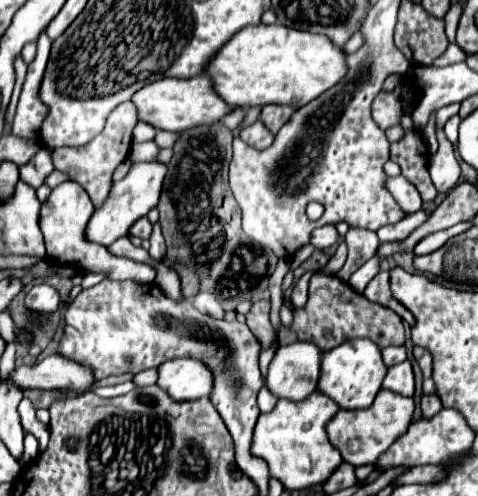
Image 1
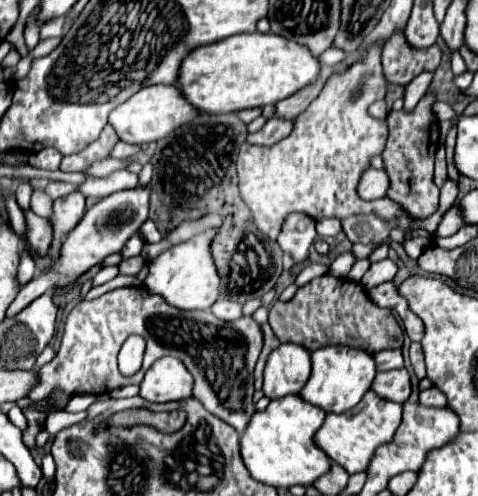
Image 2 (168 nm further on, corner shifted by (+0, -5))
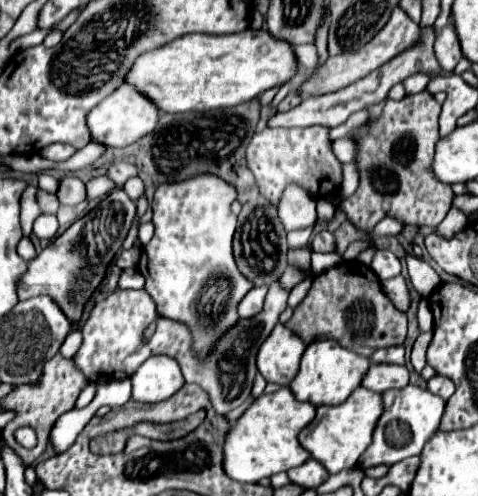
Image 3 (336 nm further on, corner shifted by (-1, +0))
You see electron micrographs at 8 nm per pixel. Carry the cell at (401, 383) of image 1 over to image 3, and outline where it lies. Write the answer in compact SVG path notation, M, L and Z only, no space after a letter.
M370 364L370 370L364 376L362 386L378 394L392 388L404 388L408 386L408 368L396 364Z

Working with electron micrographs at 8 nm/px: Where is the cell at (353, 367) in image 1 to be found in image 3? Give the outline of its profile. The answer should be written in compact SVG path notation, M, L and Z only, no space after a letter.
M318 340L312 342L300 362L300 372L296 374L294 382L290 382L290 390L298 400L312 402L314 406L338 406L346 402L346 398L360 386L362 378L366 376L370 366L370 360L354 354L352 350L346 350L334 340Z

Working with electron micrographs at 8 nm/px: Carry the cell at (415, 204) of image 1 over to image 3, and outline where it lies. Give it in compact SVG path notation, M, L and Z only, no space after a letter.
M354 162L350 164L344 164L344 180L342 180L342 186L340 186L340 196L346 198L346 196L352 196L358 188L358 168Z

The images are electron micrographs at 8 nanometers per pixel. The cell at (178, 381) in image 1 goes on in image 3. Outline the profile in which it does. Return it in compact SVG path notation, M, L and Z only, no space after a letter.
M166 354L148 358L130 380L132 398L150 404L168 400L184 386L184 376L178 362Z

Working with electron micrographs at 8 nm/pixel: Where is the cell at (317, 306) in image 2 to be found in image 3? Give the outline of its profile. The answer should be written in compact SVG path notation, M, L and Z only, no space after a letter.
M344 260L342 264L316 274L306 298L294 308L286 326L298 334L304 344L332 338L342 346L370 358L374 350L404 344L406 340L406 314L394 308L380 288L376 274L358 260Z

